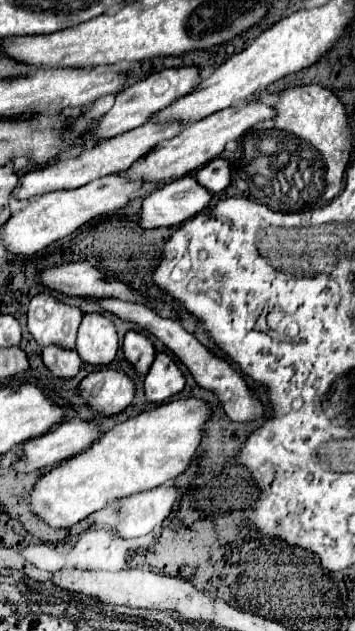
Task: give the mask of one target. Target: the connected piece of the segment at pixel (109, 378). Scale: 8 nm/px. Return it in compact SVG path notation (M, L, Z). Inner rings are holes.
M99 366L81 382L83 400L105 416L121 412L135 396L135 384L121 368Z

